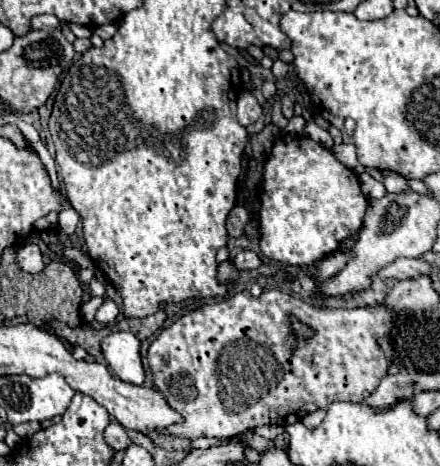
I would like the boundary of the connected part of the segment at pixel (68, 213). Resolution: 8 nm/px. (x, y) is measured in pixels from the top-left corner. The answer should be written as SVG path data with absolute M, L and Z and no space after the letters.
M68 208L68 210L64 210L64 212L58 214L58 230L62 234L74 234L78 220L80 220L78 212L74 208Z

